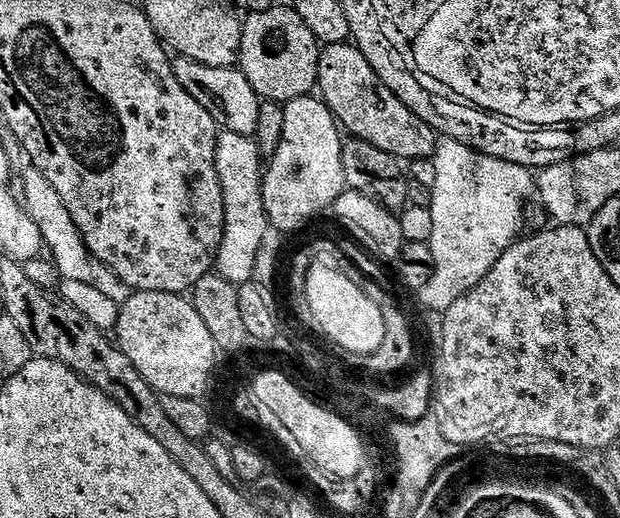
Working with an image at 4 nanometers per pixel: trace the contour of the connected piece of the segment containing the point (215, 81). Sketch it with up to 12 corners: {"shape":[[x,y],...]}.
{"shape":[[172,59],[221,130],[256,135],[262,99],[240,69]]}

